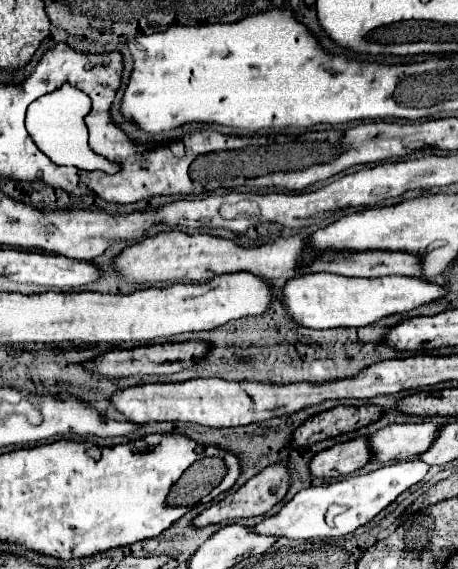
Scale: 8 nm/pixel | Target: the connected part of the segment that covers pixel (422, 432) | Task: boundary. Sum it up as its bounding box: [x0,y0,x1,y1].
[369,421,441,463]

